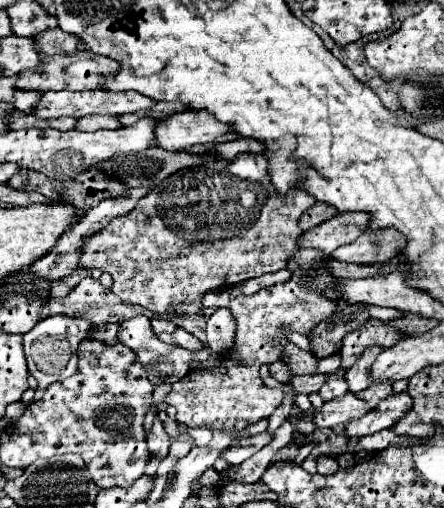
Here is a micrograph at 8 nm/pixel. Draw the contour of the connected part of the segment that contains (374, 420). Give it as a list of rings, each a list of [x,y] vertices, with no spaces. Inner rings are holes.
[[[406,391],[392,393],[390,397],[380,401],[380,405],[374,411],[370,411],[368,415],[348,421],[346,435],[348,437],[364,437],[364,435],[372,435],[380,429],[390,429],[412,407],[412,403],[414,401]]]

